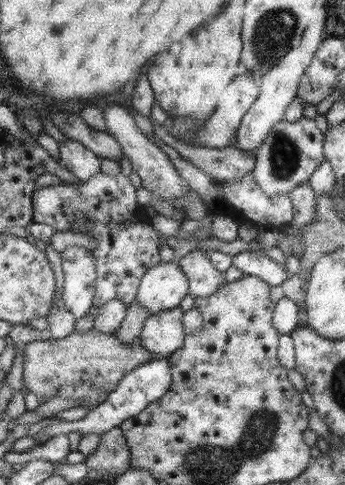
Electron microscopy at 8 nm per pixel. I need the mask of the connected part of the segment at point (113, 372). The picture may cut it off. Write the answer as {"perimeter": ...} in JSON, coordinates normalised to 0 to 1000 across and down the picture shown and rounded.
{"perimeter":[[[278,678],[249,687],[217,682],[191,699],[107,701],[81,709],[72,718],[70,784],[87,808],[116,819],[246,827],[246,835],[267,843],[304,829],[374,765],[443,740],[441,728],[417,720],[406,701],[359,711],[336,699],[333,687],[296,691]]]}

